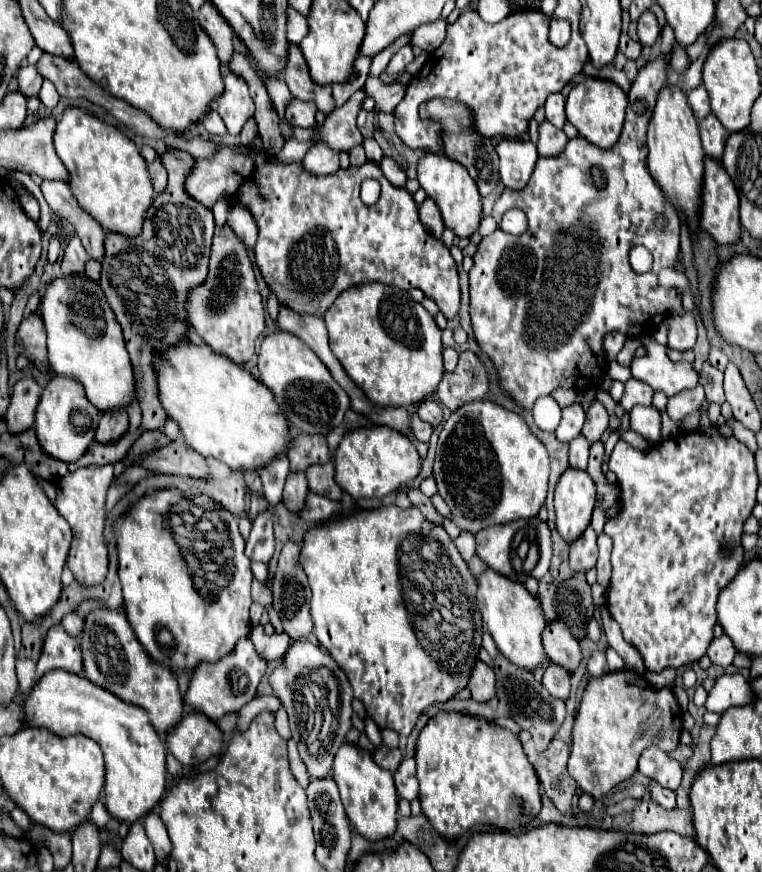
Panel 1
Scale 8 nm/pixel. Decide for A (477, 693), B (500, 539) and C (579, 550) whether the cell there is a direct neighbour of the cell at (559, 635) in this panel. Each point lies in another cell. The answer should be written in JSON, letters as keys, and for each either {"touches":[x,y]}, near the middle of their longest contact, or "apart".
{"A":"apart","B":"apart","C":"apart"}

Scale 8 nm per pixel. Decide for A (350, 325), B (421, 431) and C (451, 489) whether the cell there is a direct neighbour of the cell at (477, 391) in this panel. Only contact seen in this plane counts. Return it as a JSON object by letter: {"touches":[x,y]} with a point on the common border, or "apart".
{"A":{"touches":[440,382]},"B":"apart","C":{"touches":[470,401]}}

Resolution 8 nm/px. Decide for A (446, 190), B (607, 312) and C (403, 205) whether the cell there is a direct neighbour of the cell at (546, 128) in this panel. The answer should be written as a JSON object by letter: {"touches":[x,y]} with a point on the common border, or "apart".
{"A":"apart","B":{"touches":[557,153]},"C":"apart"}

